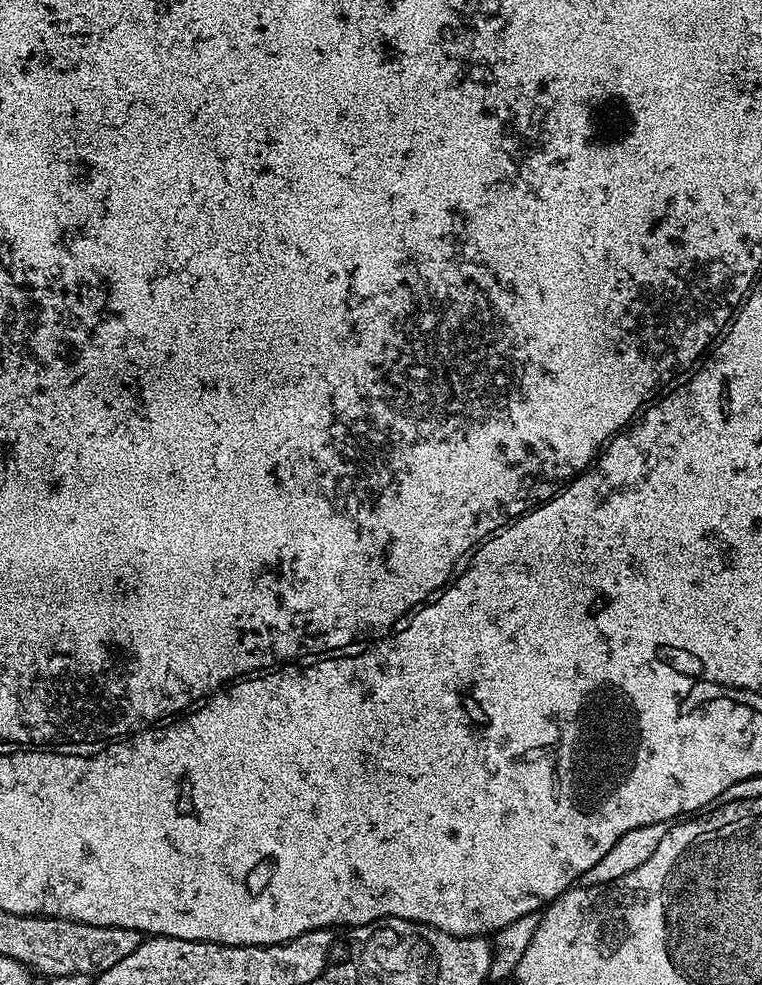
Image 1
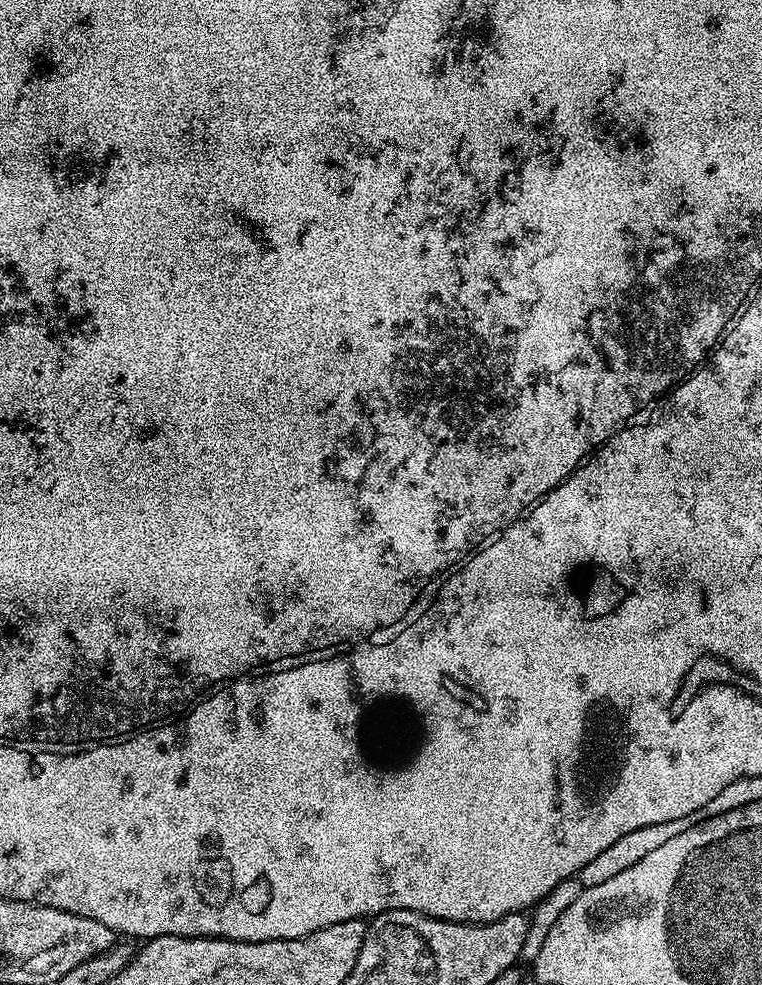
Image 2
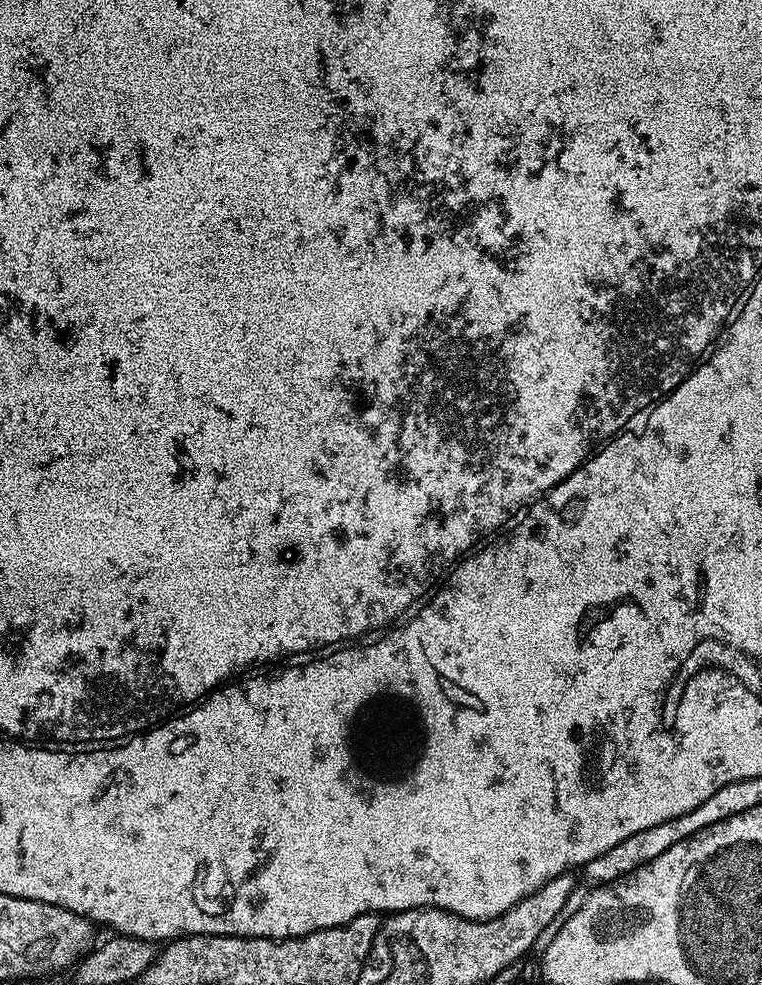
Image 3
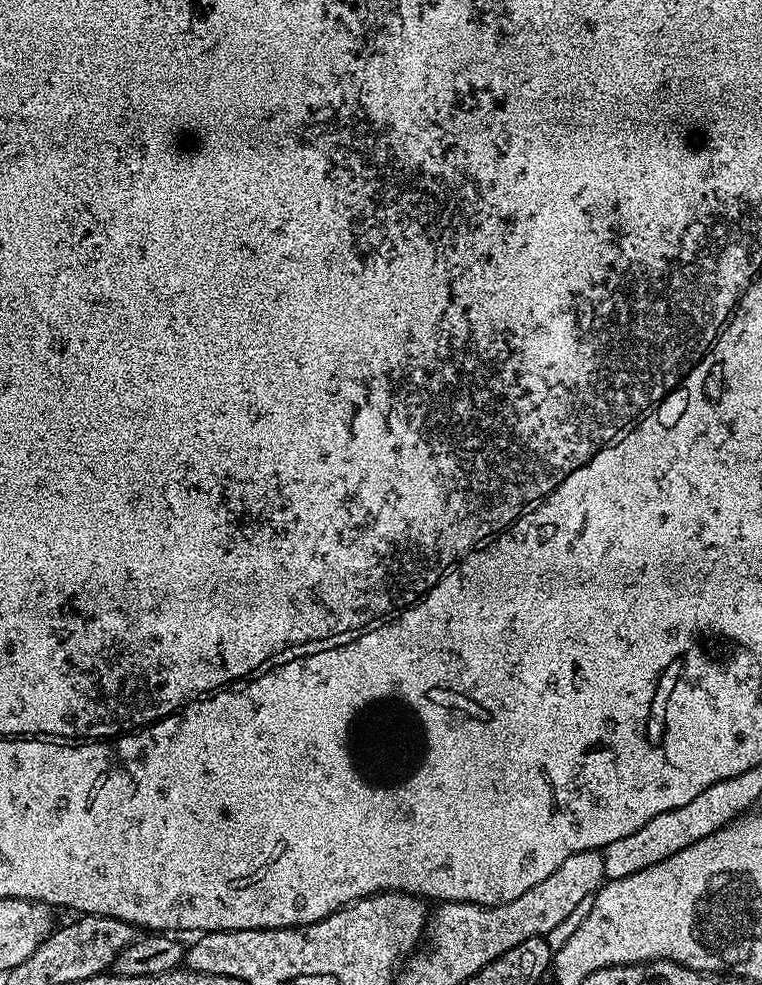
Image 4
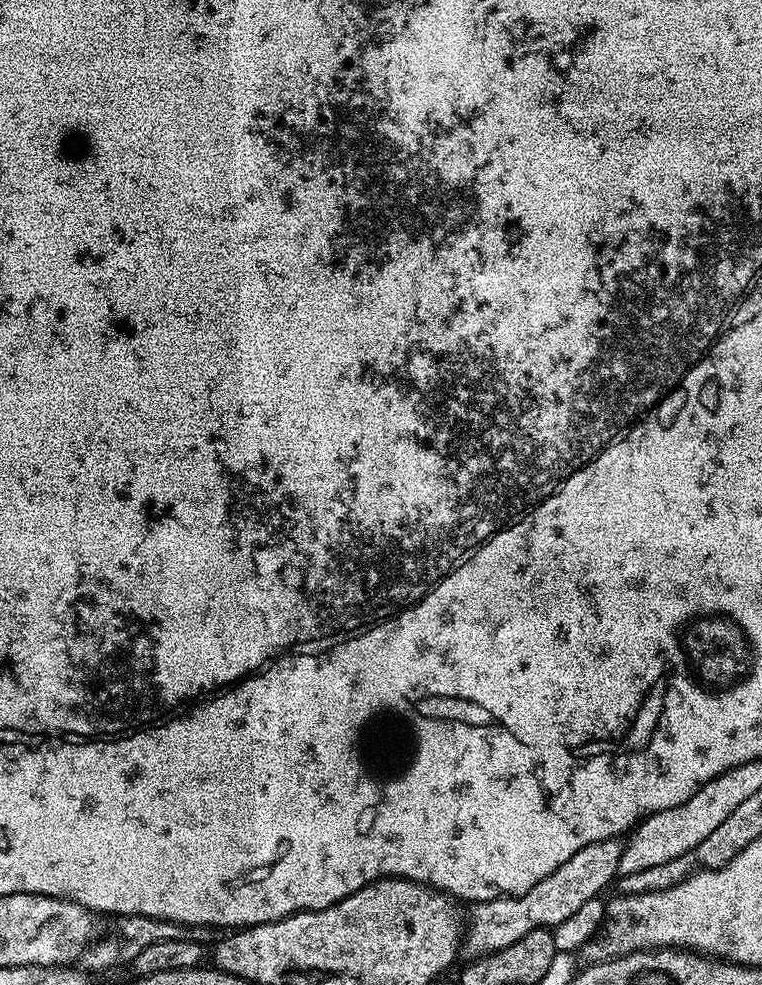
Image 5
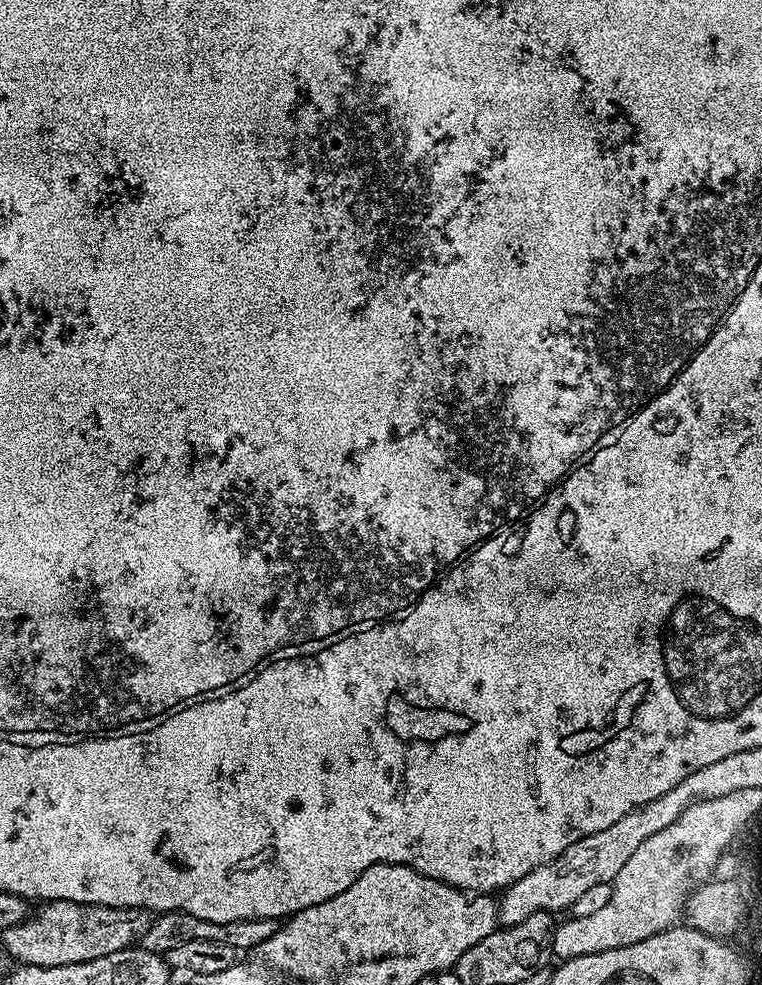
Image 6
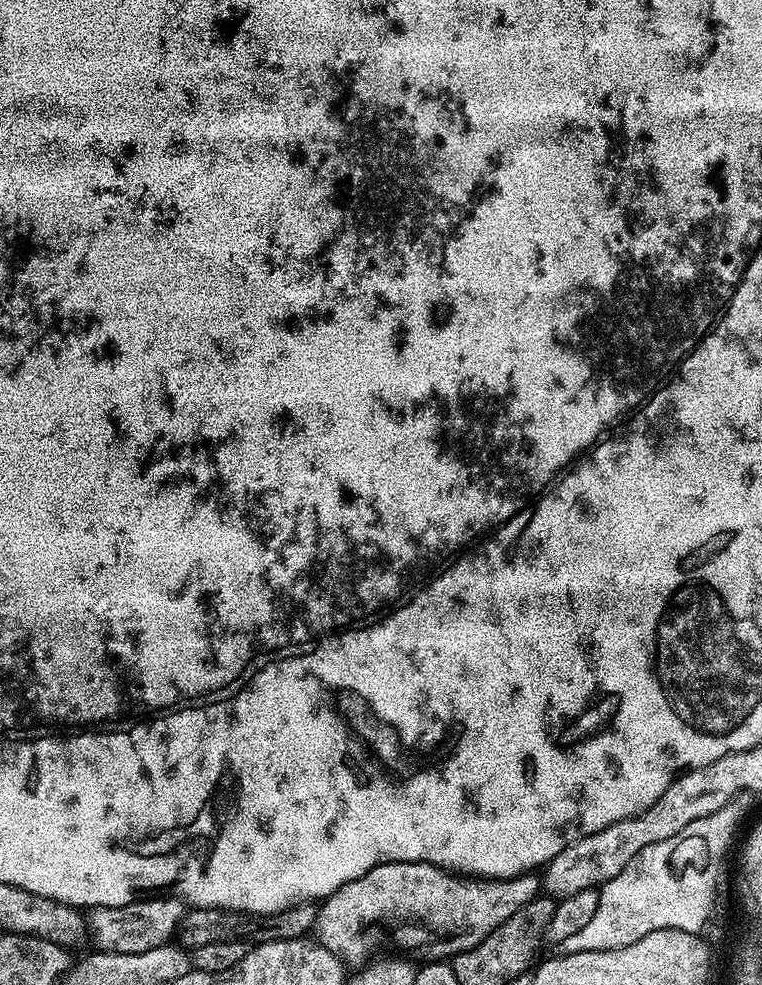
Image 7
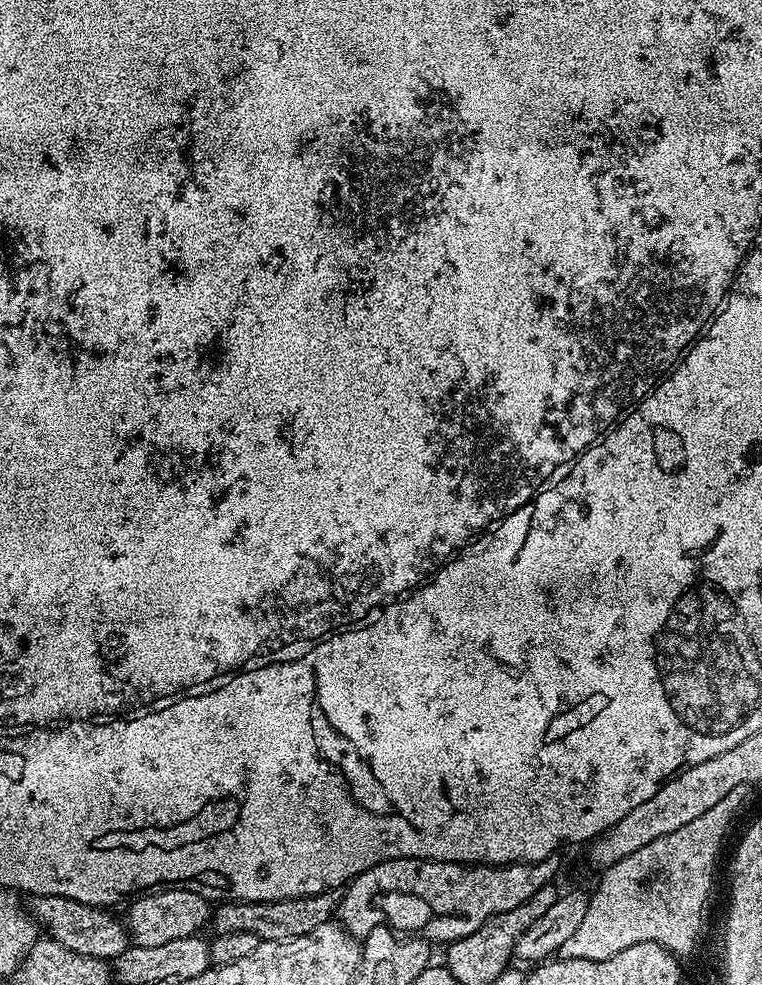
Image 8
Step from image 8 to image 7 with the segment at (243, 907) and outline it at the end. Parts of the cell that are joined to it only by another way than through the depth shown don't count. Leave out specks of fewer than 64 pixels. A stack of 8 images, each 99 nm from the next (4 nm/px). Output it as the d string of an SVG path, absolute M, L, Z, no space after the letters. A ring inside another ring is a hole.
M315 903L299 904L269 916L253 916L247 912L227 912L224 908L192 908L185 911L178 927L178 940L185 949L206 946L213 942L234 942L243 940L253 945L279 940L299 940L307 937L316 922Z

